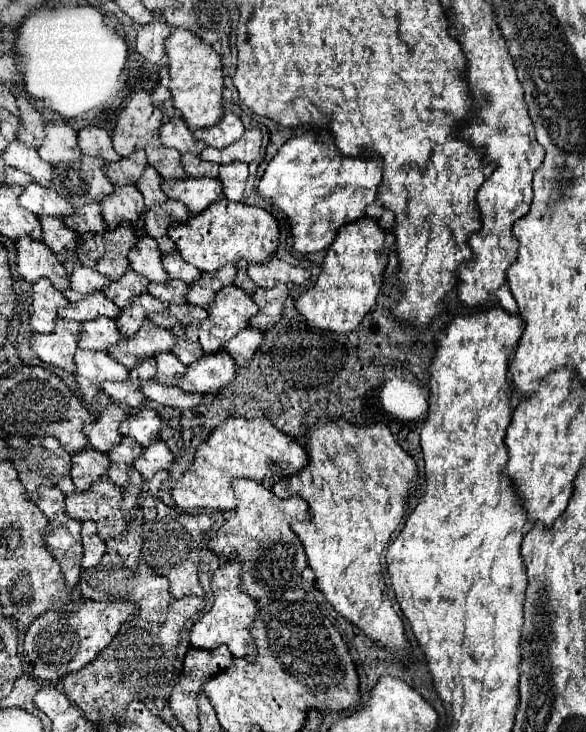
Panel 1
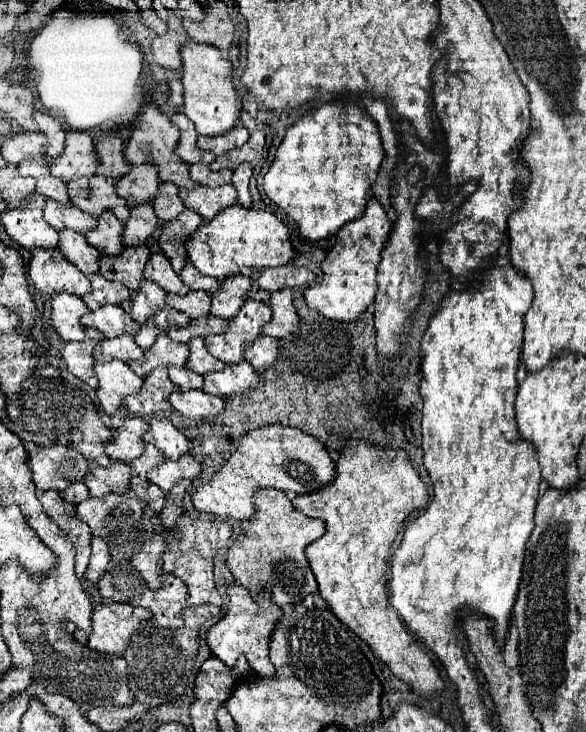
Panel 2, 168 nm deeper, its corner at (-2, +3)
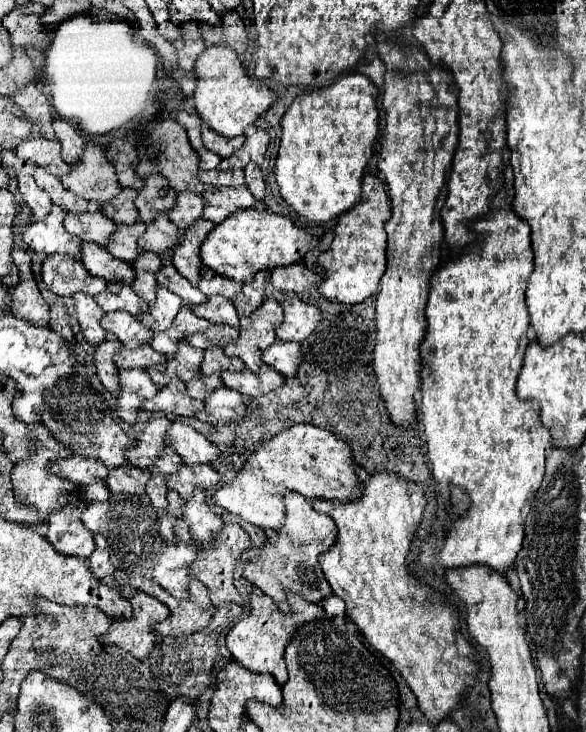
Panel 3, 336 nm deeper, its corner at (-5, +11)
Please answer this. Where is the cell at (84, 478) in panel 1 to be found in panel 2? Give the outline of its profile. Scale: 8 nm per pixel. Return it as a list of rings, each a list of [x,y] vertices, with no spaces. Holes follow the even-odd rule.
[[[111,461],[109,467],[93,467],[87,477],[85,485],[89,487],[89,495],[101,497],[107,493],[127,493],[131,487],[131,467],[119,461]]]

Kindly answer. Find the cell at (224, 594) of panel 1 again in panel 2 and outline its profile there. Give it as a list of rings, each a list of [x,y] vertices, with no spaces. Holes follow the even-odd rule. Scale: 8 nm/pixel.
[[[241,585],[227,587],[229,595],[229,609],[225,611],[225,617],[215,623],[207,633],[207,645],[211,647],[213,655],[219,657],[225,665],[235,667],[239,655],[247,657],[249,667],[261,677],[273,677],[275,667],[269,661],[269,639],[273,635],[273,629],[277,621],[283,617],[283,611],[271,601],[271,599],[259,599],[259,603],[251,597],[251,593]]]

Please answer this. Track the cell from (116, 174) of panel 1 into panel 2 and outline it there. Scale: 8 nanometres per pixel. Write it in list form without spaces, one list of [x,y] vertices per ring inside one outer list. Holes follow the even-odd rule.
[[[135,165],[129,175],[117,179],[117,193],[133,209],[139,203],[151,203],[159,195],[159,175],[155,165]]]

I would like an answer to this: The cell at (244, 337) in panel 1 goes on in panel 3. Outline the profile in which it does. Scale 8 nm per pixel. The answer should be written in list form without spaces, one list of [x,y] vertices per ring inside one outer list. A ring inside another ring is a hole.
[[[276,339],[268,349],[262,353],[262,361],[282,375],[294,375],[298,367],[298,357],[300,357],[300,345],[292,341],[280,341]]]

